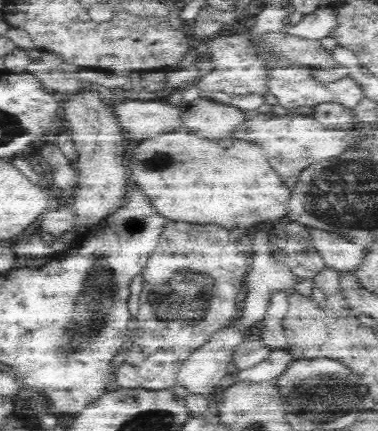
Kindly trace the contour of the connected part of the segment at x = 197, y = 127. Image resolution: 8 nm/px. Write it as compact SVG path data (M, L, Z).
M196 100L184 107L181 130L206 140L230 139L245 122L243 110L221 106L208 100Z

